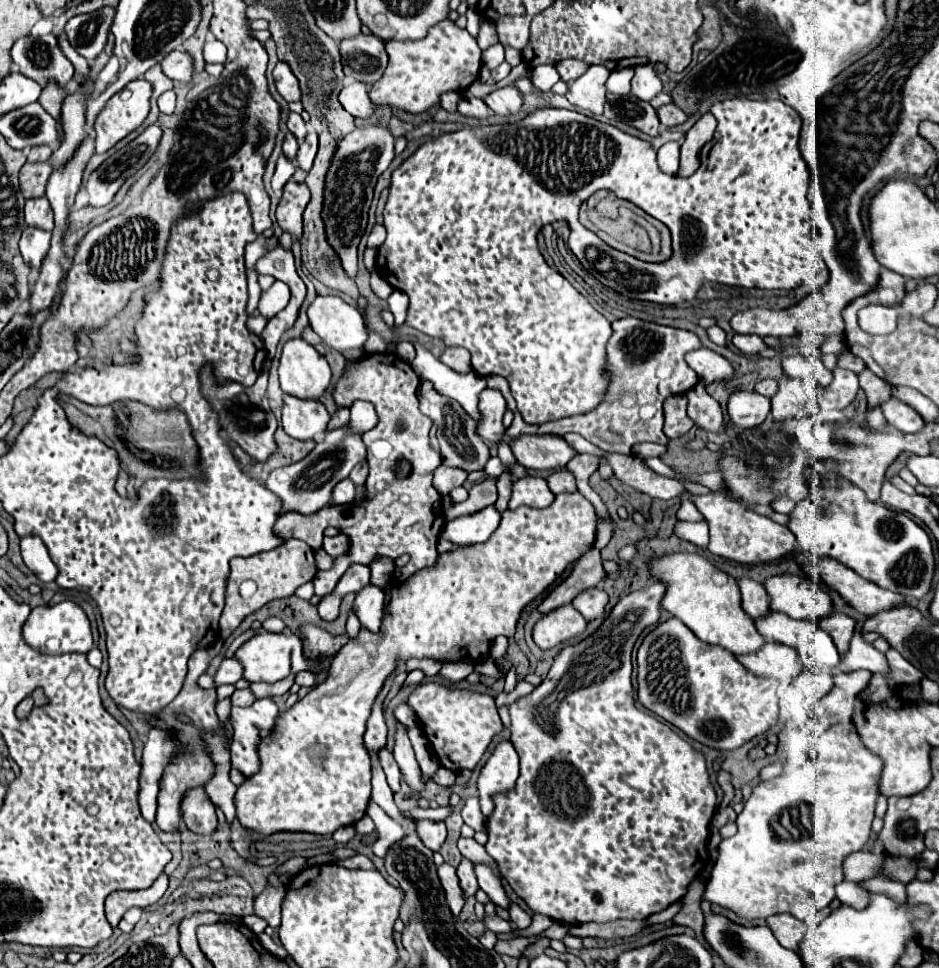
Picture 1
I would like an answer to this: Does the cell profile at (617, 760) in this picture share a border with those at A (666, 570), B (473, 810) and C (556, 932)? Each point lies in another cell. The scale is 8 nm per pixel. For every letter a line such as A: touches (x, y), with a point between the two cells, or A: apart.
A: touches (663, 593)
B: touches (486, 824)
C: touches (561, 923)

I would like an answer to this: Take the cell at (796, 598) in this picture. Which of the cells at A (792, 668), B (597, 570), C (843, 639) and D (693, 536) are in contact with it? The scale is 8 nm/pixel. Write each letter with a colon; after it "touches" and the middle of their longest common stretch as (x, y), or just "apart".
A: apart
B: apart
C: touches (826, 616)
D: apart

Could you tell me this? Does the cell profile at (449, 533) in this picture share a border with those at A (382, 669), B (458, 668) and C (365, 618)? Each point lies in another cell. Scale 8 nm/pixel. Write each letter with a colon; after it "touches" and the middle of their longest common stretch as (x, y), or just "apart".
A: touches (483, 541)
B: apart
C: apart

